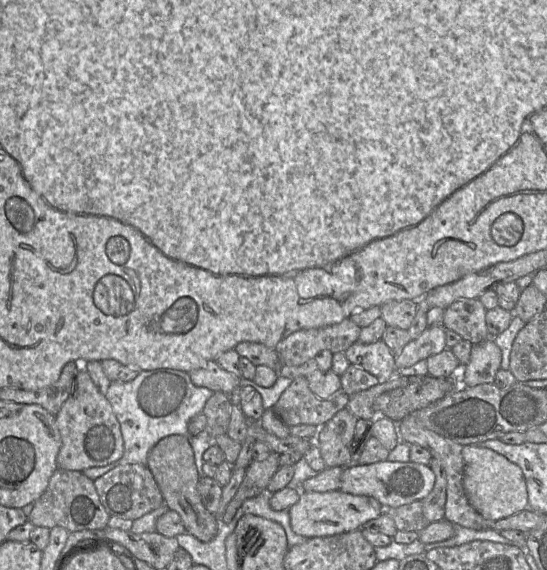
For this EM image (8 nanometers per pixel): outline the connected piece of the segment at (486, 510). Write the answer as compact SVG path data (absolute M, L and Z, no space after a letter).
M465 445L462 448L462 456L465 463L463 487L470 505L485 519L497 521L528 508L528 493L526 481L521 468L509 461L503 455L475 445Z

